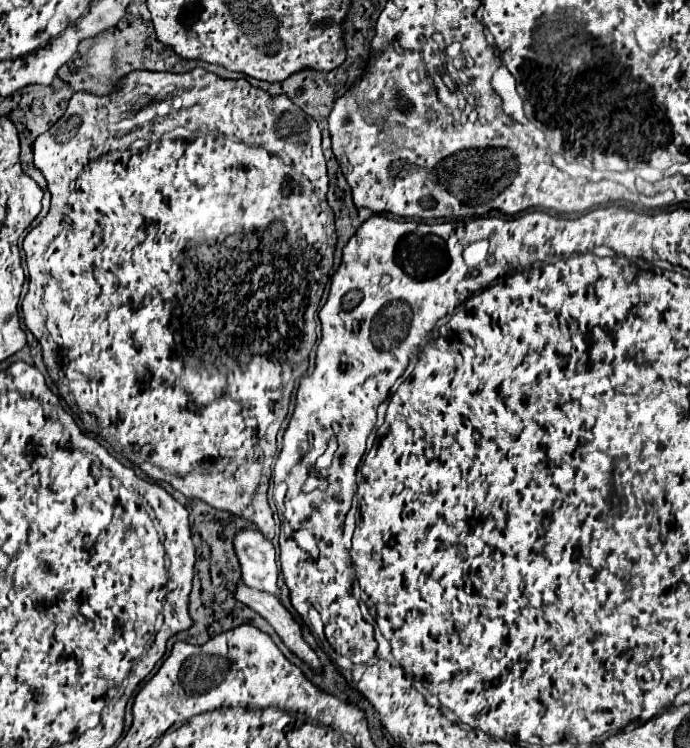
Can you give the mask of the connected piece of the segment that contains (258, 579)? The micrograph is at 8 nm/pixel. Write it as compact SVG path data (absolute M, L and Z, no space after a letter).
M240 530L234 538L234 550L240 560L242 580L246 586L278 596L276 552L260 530Z

